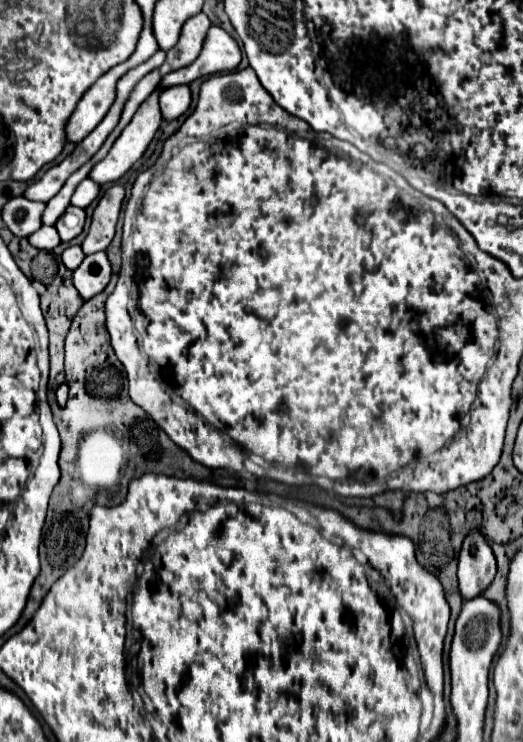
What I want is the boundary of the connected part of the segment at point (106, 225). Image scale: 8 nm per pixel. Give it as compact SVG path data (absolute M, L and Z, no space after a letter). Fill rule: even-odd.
M120 184L110 186L106 190L106 194L102 196L102 200L98 202L98 206L92 214L90 232L88 232L86 240L82 242L84 254L94 254L94 252L108 248L108 244L114 238L114 230L116 230L116 222L118 222L120 210L122 210L124 196L126 196L126 190Z

